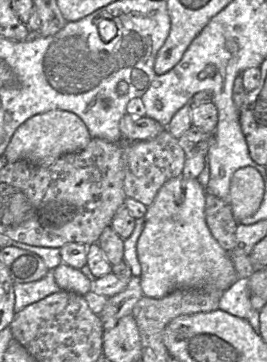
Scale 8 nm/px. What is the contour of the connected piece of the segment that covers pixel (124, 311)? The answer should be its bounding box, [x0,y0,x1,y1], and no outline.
[99,276,144,330]

